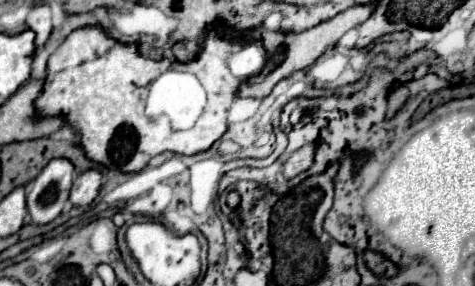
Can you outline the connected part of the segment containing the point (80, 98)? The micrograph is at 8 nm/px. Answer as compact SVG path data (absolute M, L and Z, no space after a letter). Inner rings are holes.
M88 25L72 31L56 53L50 55L46 91L42 91L42 99L38 99L38 111L42 111L42 115L66 115L66 121L80 131L82 149L92 161L126 173L140 171L152 157L164 151L180 155L208 151L228 131L228 113L238 97L240 79L258 75L266 65L266 57L268 51L262 47L262 41L229 39L216 27L208 29L196 59L190 61L190 71L194 71L198 79L206 79L206 87L210 87L210 103L206 103L202 119L198 119L190 131L170 131L166 125L146 123L142 103L146 103L146 87L162 75L162 71L168 71L170 67L186 67L186 63L166 57L160 61L148 59L140 53L138 43L122 43L110 37L104 27Z

